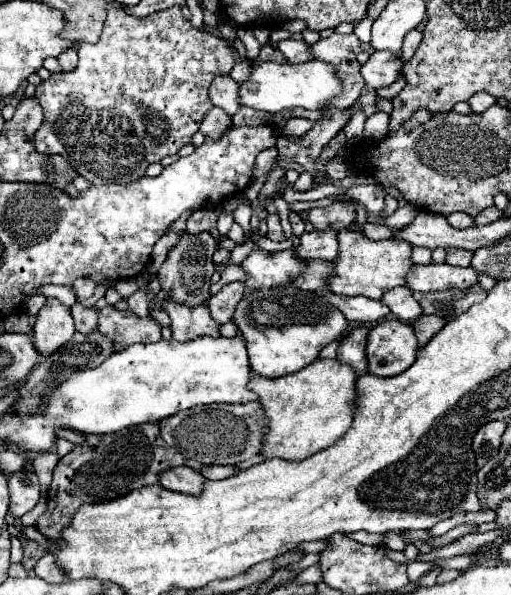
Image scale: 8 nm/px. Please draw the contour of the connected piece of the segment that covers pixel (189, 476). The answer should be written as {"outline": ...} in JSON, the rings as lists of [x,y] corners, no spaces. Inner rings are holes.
{"outline":[[[181,466],[181,468],[167,470],[167,474],[163,474],[163,478],[161,478],[161,486],[167,488],[167,490],[199,496],[205,480],[207,478],[201,472],[197,472],[193,468],[187,468],[187,466]]]}

